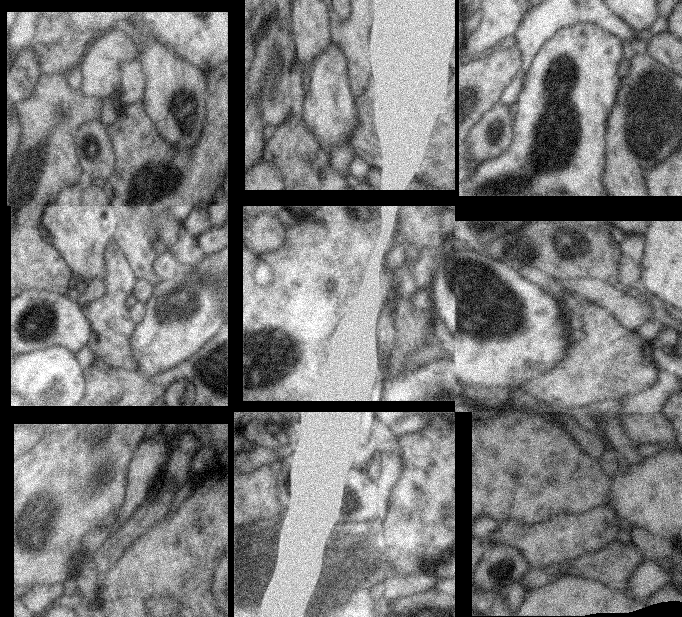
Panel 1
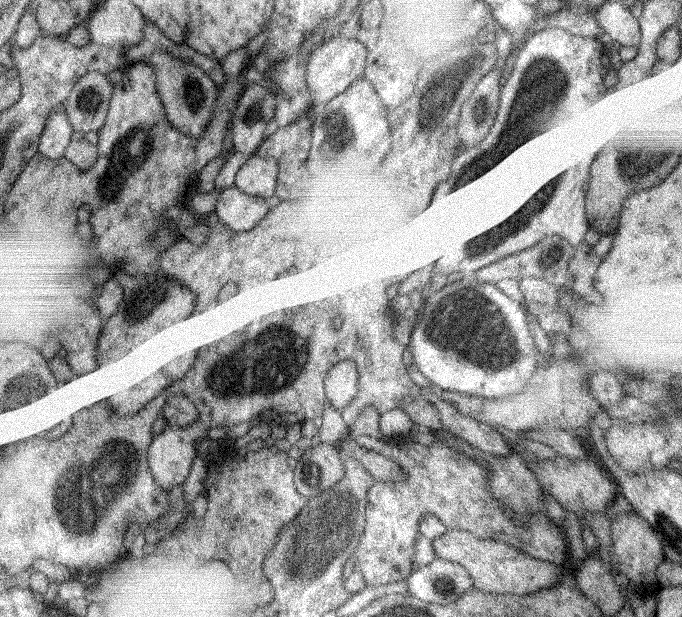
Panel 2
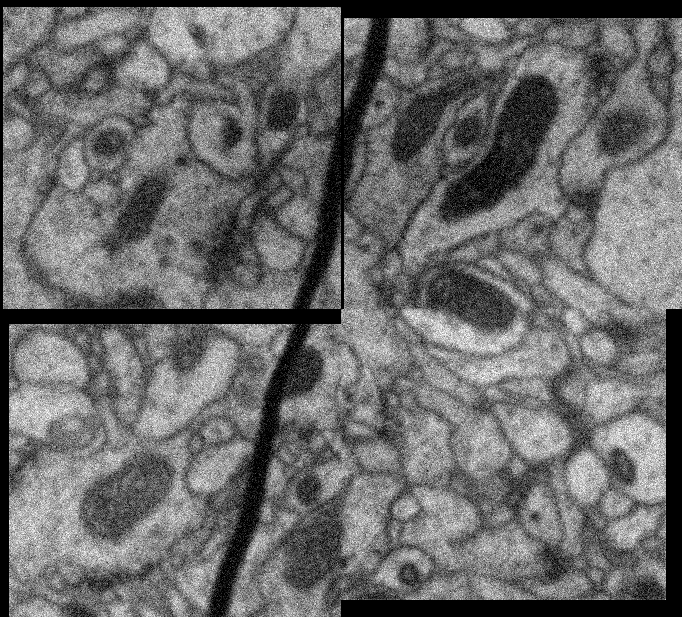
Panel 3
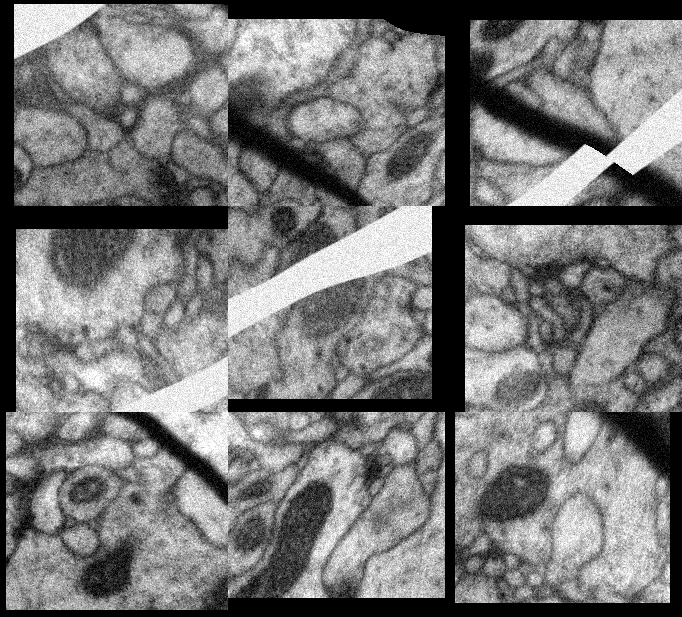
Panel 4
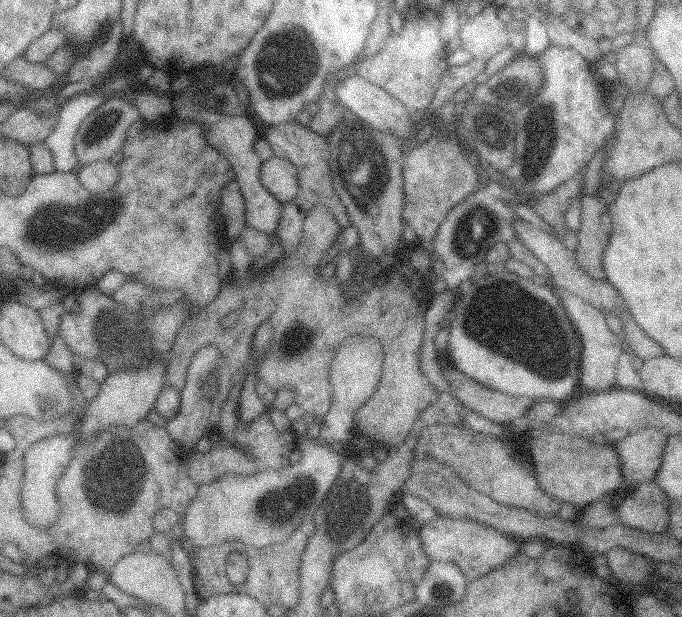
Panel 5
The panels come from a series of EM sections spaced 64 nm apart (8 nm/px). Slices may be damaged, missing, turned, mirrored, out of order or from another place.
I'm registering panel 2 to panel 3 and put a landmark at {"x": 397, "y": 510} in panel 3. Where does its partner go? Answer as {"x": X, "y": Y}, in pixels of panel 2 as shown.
{"x": 424, "y": 524}

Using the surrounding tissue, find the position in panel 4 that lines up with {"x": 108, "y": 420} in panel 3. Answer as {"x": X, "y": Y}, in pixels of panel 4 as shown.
{"x": 550, "y": 369}

